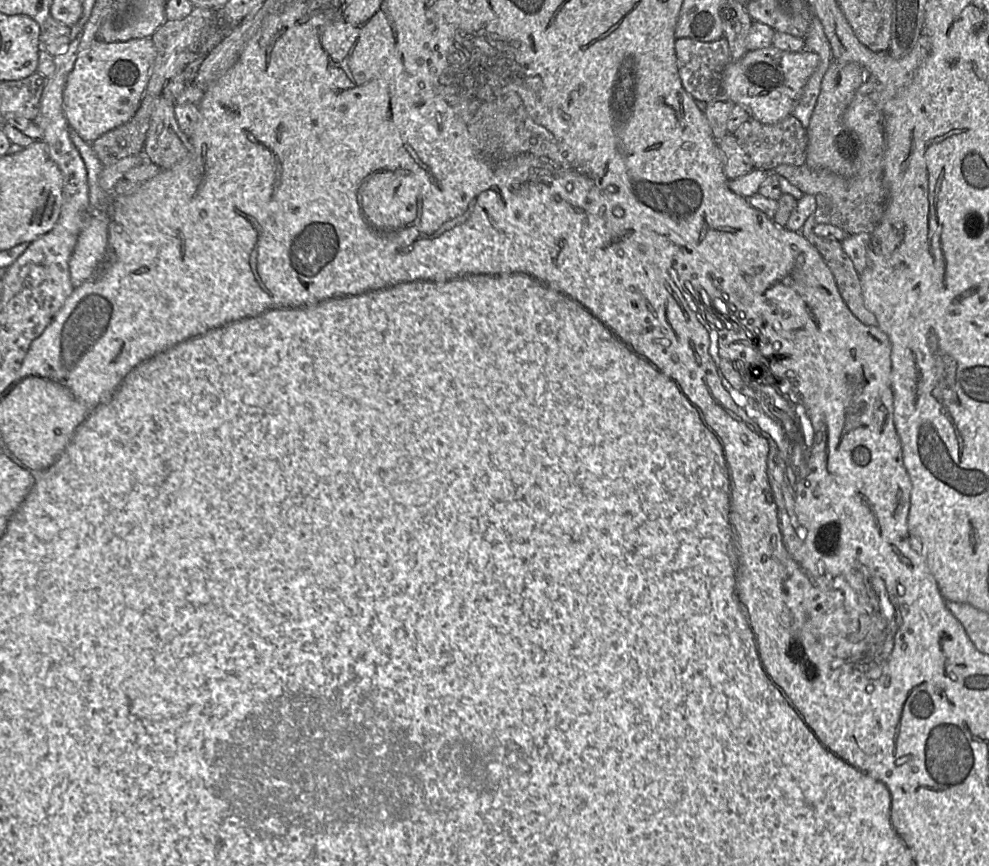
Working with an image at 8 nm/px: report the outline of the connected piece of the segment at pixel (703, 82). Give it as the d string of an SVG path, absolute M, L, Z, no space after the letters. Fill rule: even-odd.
M676 38L674 48L682 86L695 102L707 103L721 93L722 73L731 60L728 42L725 38L711 42Z

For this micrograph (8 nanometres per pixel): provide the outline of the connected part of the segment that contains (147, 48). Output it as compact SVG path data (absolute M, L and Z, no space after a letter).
M151 37L112 43L95 39L75 61L63 90L62 109L71 130L74 130L82 140L91 145L104 133L126 123L140 105L154 59L155 48Z

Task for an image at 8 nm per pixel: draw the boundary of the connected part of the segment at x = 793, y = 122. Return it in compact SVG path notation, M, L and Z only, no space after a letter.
M788 115L774 124L762 124L749 116L733 134L749 156L755 169L761 169L769 173L781 164L794 166L805 164L806 129L792 115Z

